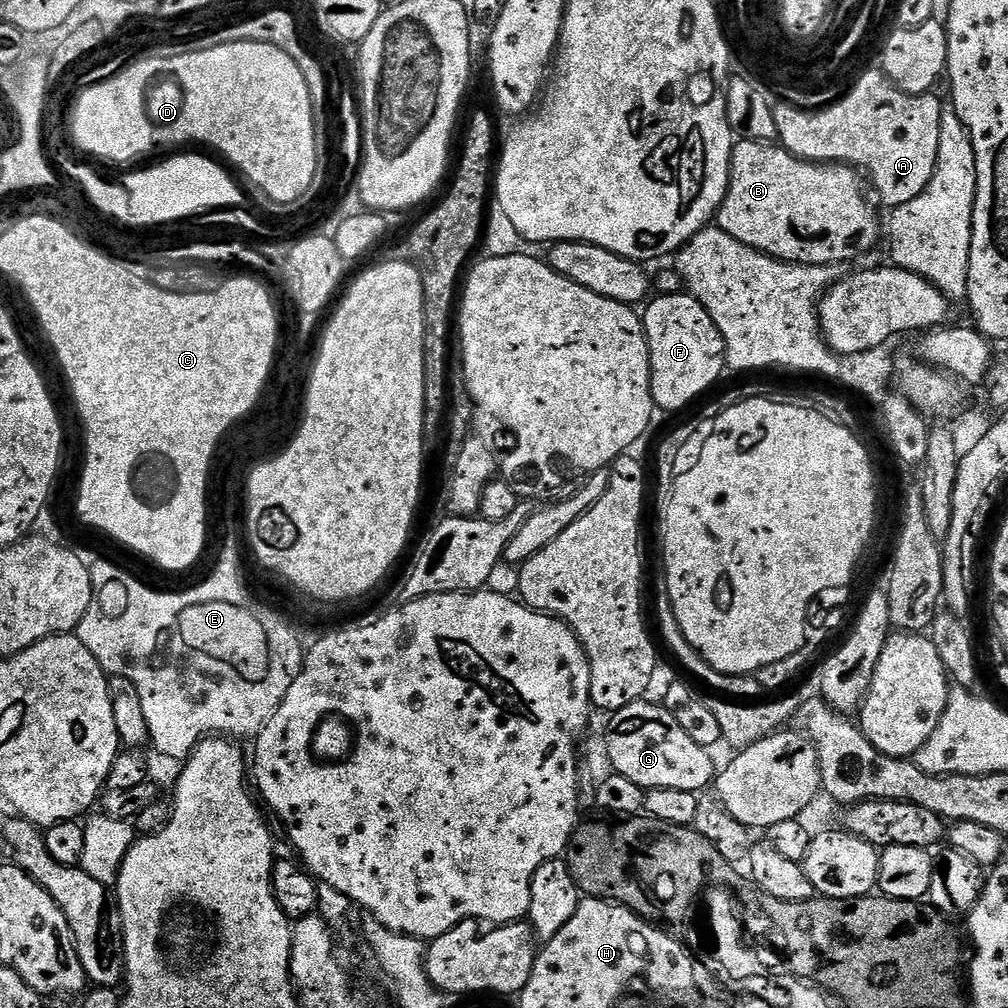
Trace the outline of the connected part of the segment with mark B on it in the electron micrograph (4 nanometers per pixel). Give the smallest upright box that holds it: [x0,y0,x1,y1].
[715,139,882,266]

